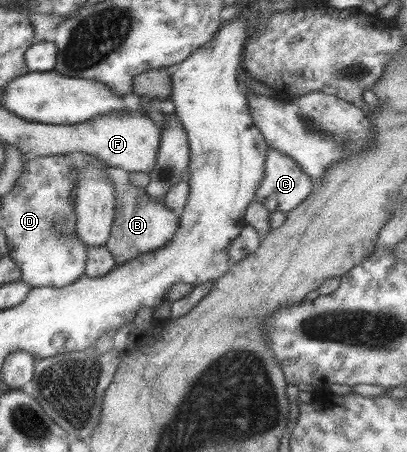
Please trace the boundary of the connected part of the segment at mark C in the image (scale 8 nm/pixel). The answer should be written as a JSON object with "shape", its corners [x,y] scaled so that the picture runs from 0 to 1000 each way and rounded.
{"shape":[[[658,327],[627,440],[661,469],[708,471],[764,425],[764,396],[695,338]]]}

